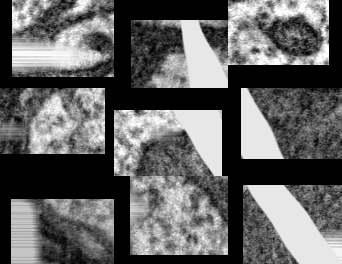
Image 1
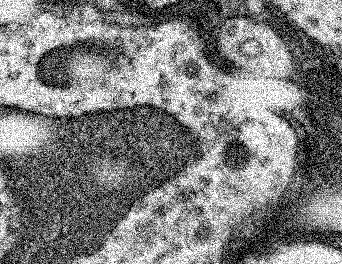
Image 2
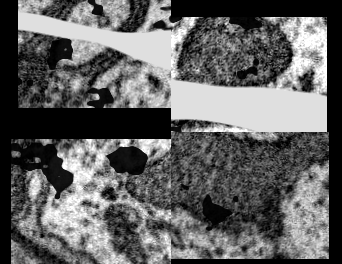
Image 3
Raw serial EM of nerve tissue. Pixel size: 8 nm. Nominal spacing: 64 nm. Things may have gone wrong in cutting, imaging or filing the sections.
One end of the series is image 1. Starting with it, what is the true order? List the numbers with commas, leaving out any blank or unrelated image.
1, 2, 3

